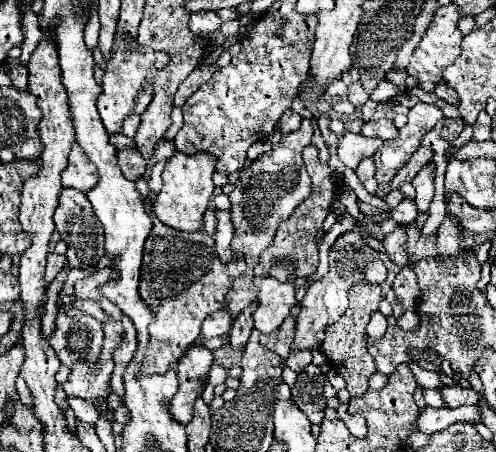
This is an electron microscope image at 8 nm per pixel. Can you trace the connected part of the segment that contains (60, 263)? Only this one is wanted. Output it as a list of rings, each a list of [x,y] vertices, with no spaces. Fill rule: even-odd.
[[[49,252],[47,254],[47,274],[45,274],[45,282],[47,284],[51,284],[51,280],[61,272],[65,262],[67,262],[65,254],[57,254],[57,252]]]

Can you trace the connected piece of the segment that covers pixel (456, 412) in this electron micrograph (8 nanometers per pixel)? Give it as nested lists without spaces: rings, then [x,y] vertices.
[[[427,406],[417,420],[419,432],[425,434],[435,434],[439,430],[445,430],[447,426],[455,422],[475,422],[479,424],[479,410],[477,406],[469,408],[431,408]]]

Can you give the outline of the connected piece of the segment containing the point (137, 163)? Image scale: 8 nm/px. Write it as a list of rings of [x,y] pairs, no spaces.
[[[123,148],[123,150],[119,150],[117,152],[117,160],[119,160],[119,166],[121,166],[121,170],[123,170],[123,174],[129,178],[129,180],[133,180],[133,182],[137,182],[143,174],[145,174],[145,158],[141,156],[141,152],[137,152],[137,150],[133,150],[133,148]]]

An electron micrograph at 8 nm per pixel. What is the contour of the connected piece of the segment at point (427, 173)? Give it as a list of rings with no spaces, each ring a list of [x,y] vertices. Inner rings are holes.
[[[429,162],[425,168],[421,168],[417,172],[417,176],[413,178],[413,188],[417,192],[415,196],[415,204],[417,204],[417,210],[419,212],[427,212],[429,206],[431,206],[431,200],[433,200],[433,178],[435,178],[435,164]]]

